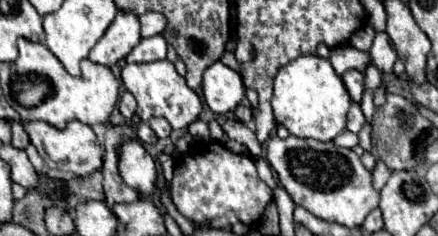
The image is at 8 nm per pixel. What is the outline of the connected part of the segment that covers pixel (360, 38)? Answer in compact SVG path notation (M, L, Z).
M366 25L366 27L358 29L358 31L350 37L348 45L354 47L354 49L360 49L360 51L368 51L368 49L370 49L370 43L372 43L372 39L374 39L374 35L376 35L376 31L374 31L370 25Z

